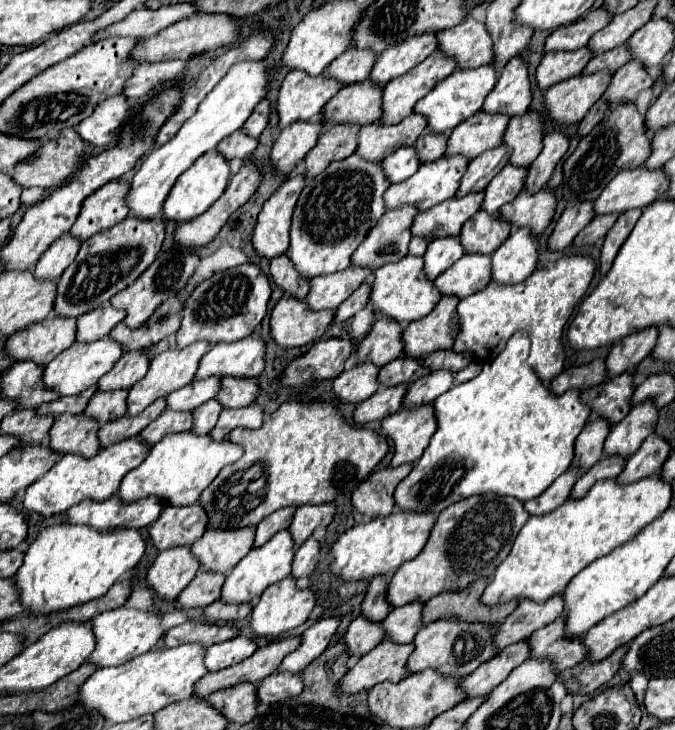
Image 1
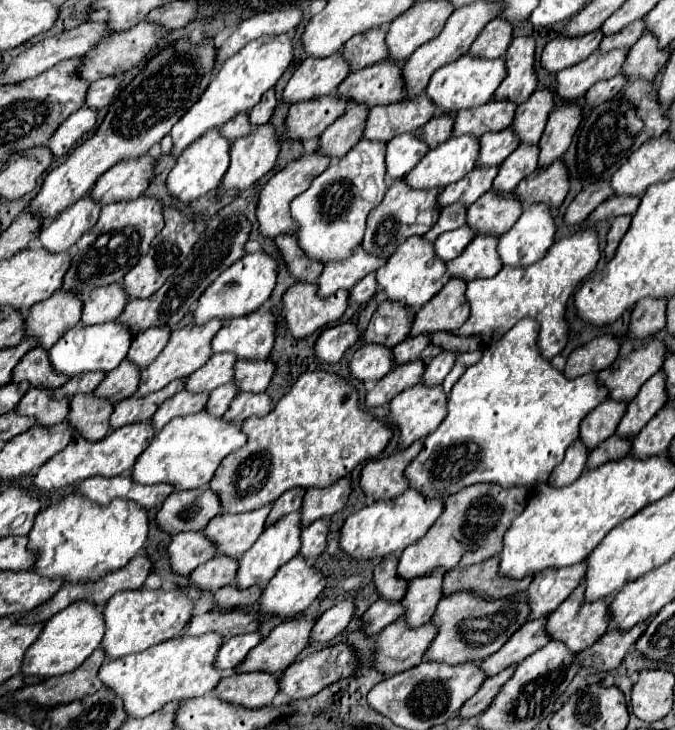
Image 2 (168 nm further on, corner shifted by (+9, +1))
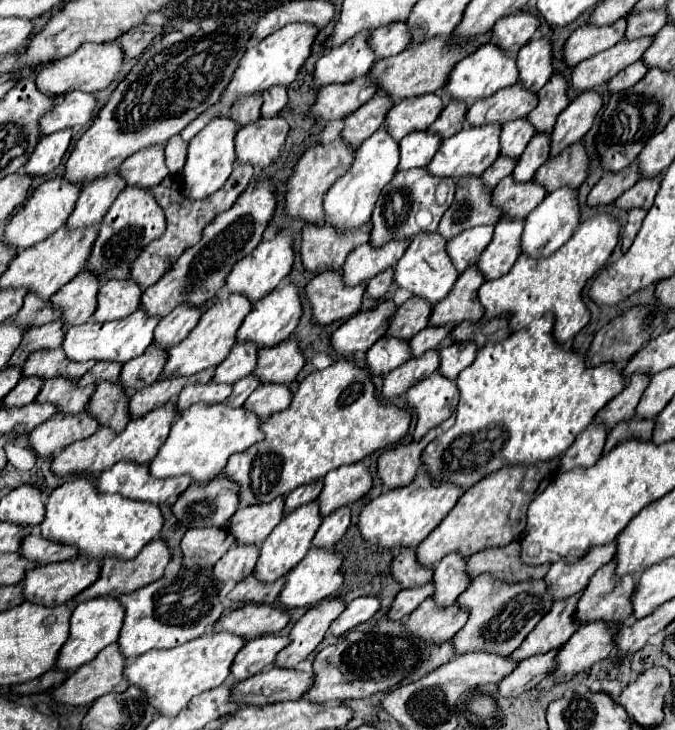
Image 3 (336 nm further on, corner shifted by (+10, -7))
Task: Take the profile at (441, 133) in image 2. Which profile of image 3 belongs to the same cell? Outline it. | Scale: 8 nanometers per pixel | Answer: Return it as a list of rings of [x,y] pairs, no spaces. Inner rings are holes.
[[[451,101],[443,111],[441,115],[437,117],[437,121],[427,129],[429,133],[437,133],[441,135],[443,139],[455,135],[457,131],[463,129],[463,121],[465,121],[465,115],[467,115],[467,103],[461,103],[461,101]]]

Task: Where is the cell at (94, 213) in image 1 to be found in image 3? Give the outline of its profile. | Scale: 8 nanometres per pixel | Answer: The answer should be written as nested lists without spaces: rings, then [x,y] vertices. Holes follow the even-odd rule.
[[[151,145],[147,149],[133,153],[121,163],[119,173],[123,179],[127,179],[127,185],[137,185],[145,189],[155,187],[169,175],[163,145]]]

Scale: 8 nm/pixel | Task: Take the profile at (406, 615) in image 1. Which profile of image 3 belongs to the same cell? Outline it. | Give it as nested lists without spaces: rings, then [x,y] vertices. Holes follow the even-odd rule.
[[[449,553],[437,563],[433,583],[435,593],[433,599],[437,599],[437,605],[453,605],[457,597],[469,587],[471,573],[467,571],[467,559],[459,553]]]

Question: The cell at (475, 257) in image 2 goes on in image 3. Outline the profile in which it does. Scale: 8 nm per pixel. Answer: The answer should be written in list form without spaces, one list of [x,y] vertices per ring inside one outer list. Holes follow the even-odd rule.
[[[503,217],[495,225],[493,241],[477,261],[477,267],[485,273],[485,279],[499,279],[513,267],[513,263],[521,255],[521,233],[523,219]]]

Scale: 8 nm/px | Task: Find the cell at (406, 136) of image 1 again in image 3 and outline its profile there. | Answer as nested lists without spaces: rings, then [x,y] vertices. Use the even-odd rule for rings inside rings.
[[[429,93],[429,95],[419,95],[411,99],[403,99],[395,107],[391,107],[387,115],[387,131],[395,141],[401,141],[405,135],[413,131],[425,131],[443,111],[443,101],[441,97]]]

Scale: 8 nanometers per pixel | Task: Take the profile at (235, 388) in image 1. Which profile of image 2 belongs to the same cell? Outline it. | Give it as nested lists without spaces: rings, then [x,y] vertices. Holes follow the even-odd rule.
[[[236,361],[234,363],[234,383],[238,393],[262,393],[274,373],[274,365],[266,361]]]

